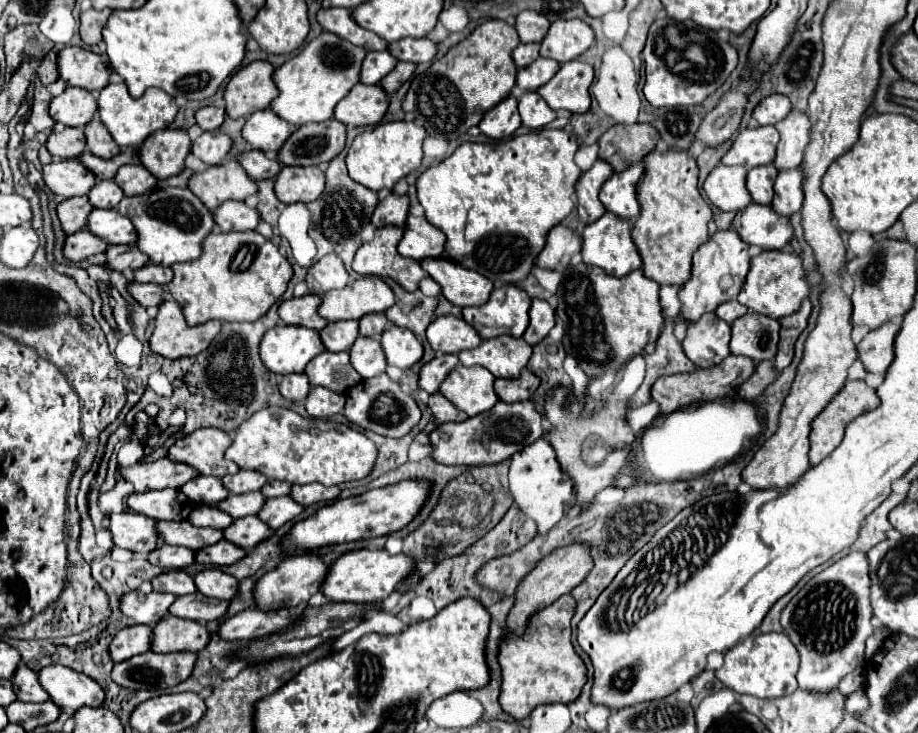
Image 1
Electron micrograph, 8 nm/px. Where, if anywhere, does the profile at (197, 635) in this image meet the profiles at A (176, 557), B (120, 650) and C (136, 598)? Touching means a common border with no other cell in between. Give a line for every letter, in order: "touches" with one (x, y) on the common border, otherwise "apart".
A: apart
B: touches (150, 638)
C: touches (158, 620)

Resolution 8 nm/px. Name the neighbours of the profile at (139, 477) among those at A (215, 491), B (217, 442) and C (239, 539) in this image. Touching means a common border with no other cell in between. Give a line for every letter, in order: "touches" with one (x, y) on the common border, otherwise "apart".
A: touches (189, 480)
B: touches (183, 463)
C: apart

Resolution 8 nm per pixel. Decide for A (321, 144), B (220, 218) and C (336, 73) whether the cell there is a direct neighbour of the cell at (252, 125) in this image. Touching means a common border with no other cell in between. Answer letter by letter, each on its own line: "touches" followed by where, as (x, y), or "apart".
A: touches (284, 141)
B: apart
C: touches (281, 118)

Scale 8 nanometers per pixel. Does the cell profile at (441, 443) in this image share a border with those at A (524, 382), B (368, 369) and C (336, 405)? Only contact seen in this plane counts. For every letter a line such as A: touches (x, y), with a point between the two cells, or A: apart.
A: touches (514, 401)
B: apart
C: apart

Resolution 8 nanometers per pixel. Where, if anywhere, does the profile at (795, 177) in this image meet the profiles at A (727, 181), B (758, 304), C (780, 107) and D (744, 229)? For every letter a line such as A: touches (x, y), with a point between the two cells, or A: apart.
A: apart
B: apart
C: apart
D: touches (777, 213)

